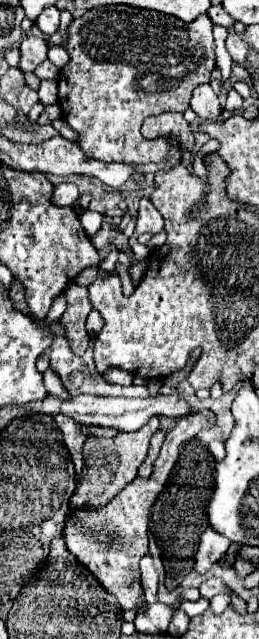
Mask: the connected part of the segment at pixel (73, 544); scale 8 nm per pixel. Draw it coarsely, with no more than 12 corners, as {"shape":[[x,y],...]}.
{"shape":[[212,411],[178,419],[148,479],[136,477],[104,509],[64,523],[68,551],[138,607],[148,513],[178,447],[216,423]]}

